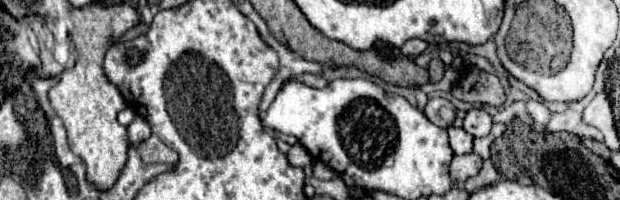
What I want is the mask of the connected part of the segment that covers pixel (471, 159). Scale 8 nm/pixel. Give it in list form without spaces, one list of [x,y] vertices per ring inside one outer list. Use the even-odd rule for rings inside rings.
[[[464,154],[454,156],[450,164],[450,178],[452,182],[466,182],[468,178],[476,176],[482,168],[482,158],[478,154]]]

